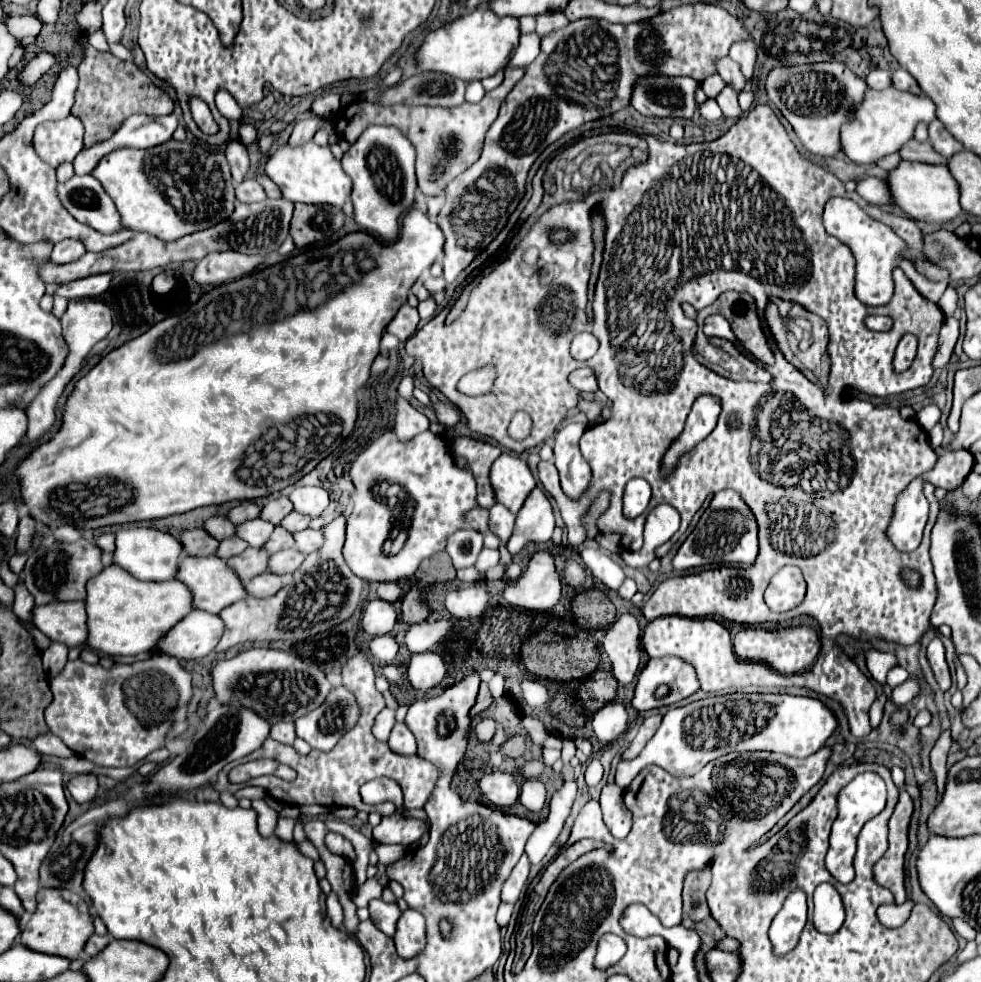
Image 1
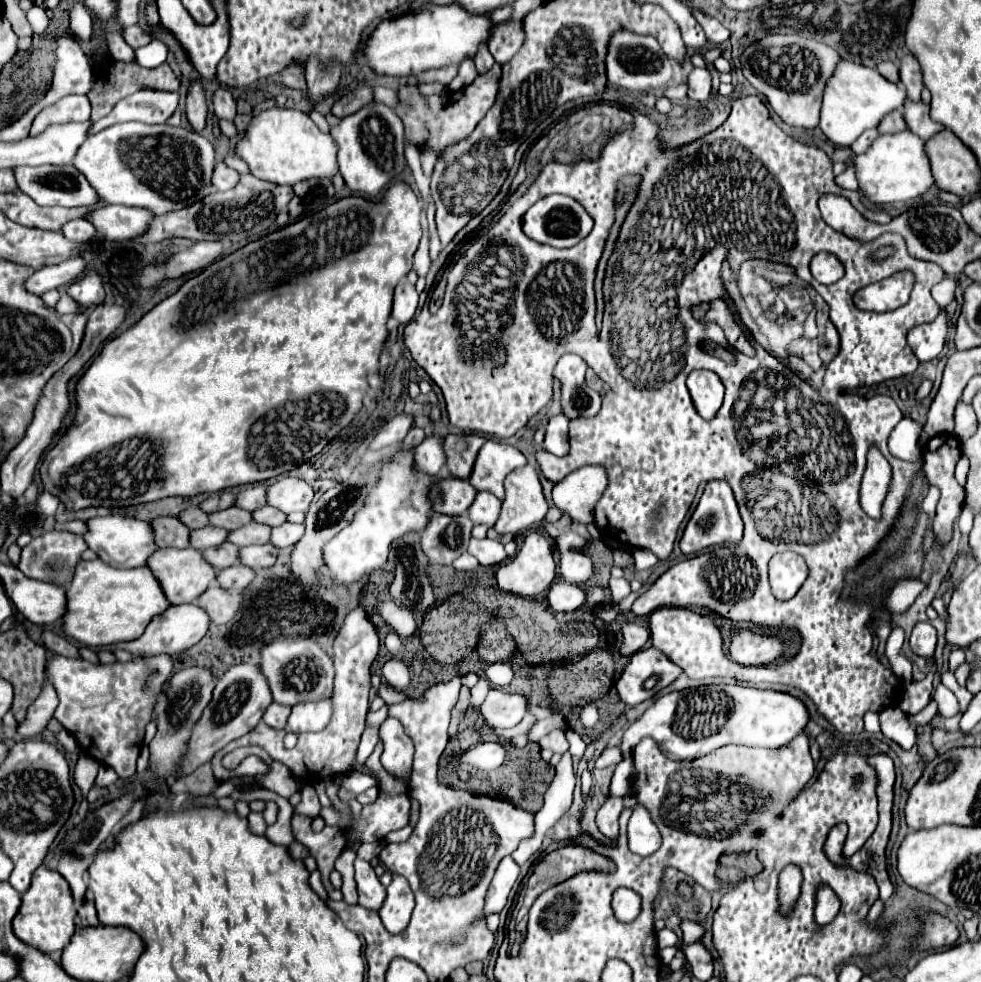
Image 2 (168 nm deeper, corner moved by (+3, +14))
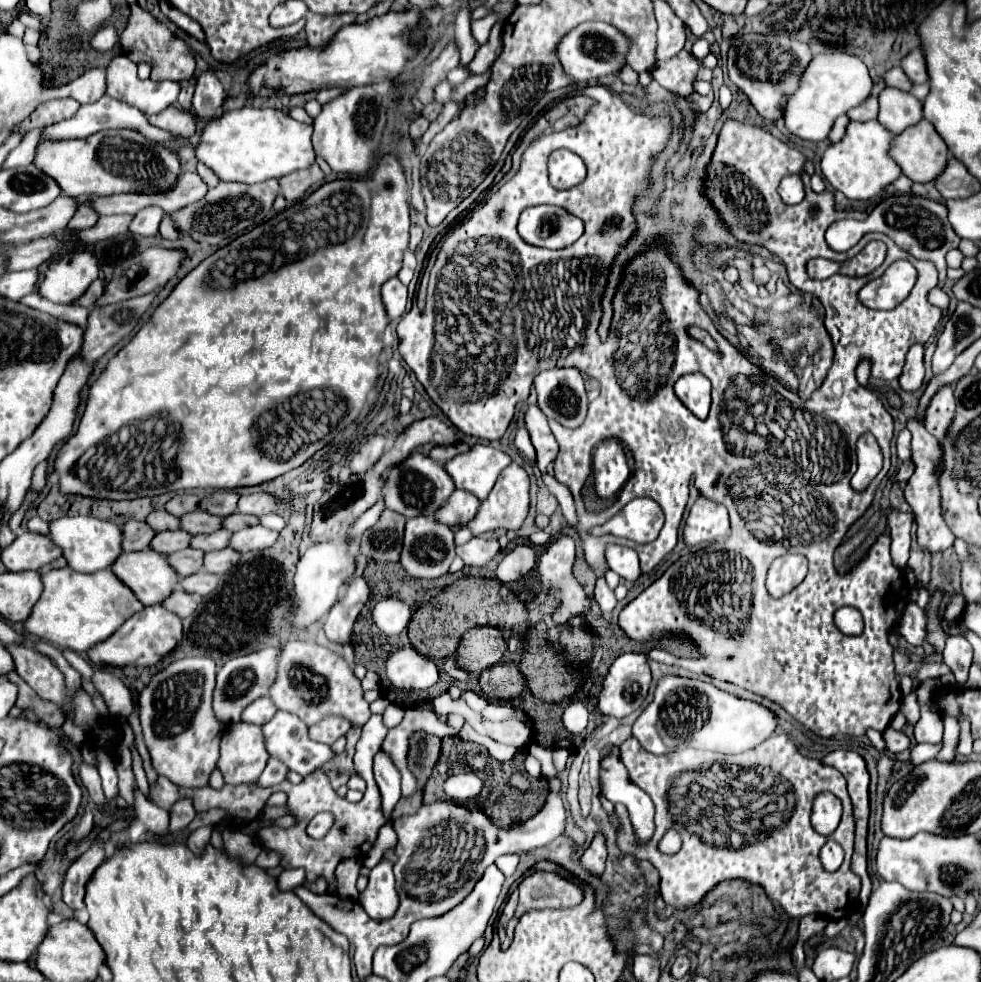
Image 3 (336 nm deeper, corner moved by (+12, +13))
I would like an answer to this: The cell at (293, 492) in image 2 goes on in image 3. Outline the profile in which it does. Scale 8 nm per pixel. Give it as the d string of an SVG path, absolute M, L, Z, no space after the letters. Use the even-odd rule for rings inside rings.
M247 494L247 496L241 496L241 498L239 498L237 510L239 510L241 514L261 516L261 514L277 512L279 506L277 506L277 502L275 502L271 496L267 496L267 494Z

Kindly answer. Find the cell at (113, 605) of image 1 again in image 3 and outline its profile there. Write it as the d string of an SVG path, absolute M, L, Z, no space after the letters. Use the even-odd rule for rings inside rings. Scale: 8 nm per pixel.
M65 566L41 574L41 580L43 594L35 602L29 618L23 622L23 630L57 648L87 652L95 642L109 638L127 618L143 608L135 594L131 594L131 590L127 590L127 586L123 586L123 582L119 582L119 578L109 570L83 574Z

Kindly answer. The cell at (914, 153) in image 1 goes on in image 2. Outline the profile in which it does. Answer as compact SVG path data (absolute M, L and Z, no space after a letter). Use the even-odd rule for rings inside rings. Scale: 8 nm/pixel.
M896 111L896 113L890 113L888 117L884 117L884 121L880 123L880 129L878 131L880 133L886 133L886 135L908 131L908 125L904 121L904 113L902 111Z

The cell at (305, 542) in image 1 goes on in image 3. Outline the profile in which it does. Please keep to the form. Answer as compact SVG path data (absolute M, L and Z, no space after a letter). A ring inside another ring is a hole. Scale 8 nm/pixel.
M251 526L251 528L243 528L239 532L235 532L229 540L229 548L237 550L237 552L249 552L249 550L263 550L267 546L271 546L277 540L279 532L267 530L263 526Z

